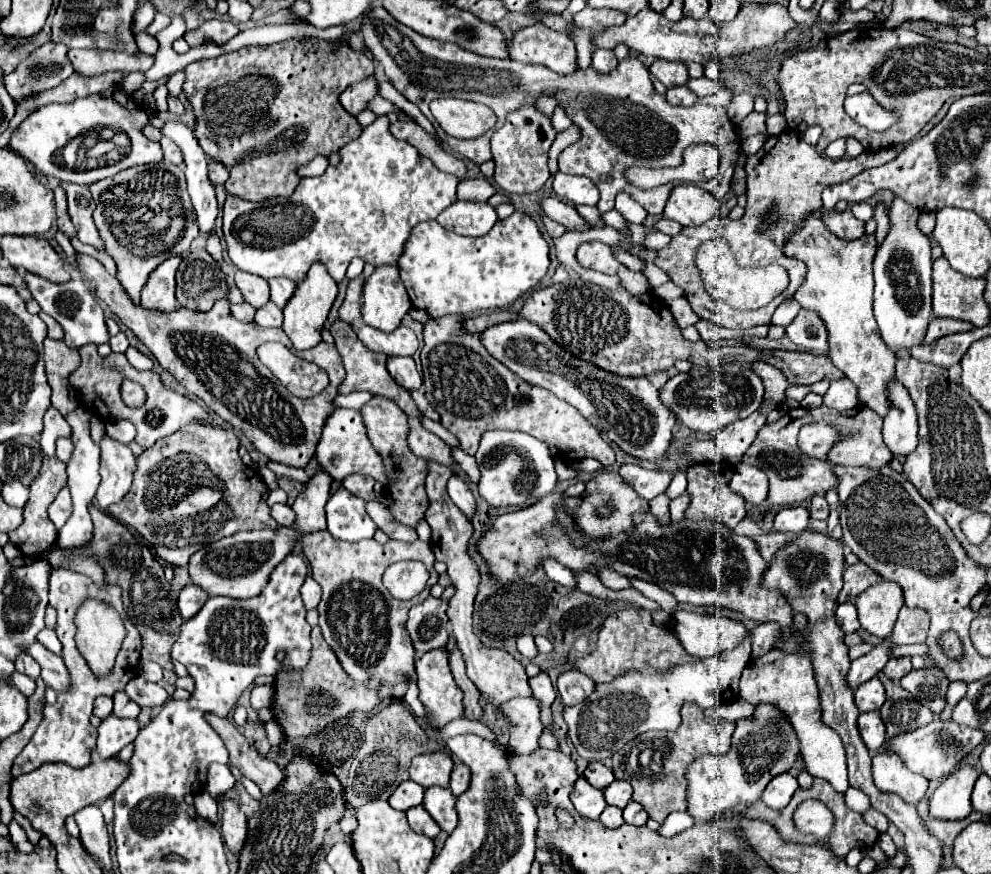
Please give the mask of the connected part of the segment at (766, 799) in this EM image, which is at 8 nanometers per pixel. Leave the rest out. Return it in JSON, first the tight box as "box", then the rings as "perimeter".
{"box":[761,773,799,809],"perimeter":[[[783,773],[767,785],[767,789],[761,795],[761,801],[771,809],[783,809],[791,801],[797,787],[799,787],[797,779],[789,773]]]}

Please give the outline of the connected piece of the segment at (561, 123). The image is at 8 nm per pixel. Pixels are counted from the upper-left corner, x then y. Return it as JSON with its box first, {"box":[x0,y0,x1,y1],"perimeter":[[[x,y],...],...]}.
{"box":[553,107,571,131],"perimeter":[[[555,107],[555,113],[553,113],[553,123],[555,123],[555,129],[557,131],[563,131],[571,125],[571,119],[567,117],[567,113],[561,109],[561,107]]]}

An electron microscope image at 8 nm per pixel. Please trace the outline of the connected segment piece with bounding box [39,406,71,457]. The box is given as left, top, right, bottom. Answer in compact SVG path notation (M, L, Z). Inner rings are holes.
M50 406L43 419L40 445L49 457L56 457L55 442L59 437L70 437L71 427L58 410Z

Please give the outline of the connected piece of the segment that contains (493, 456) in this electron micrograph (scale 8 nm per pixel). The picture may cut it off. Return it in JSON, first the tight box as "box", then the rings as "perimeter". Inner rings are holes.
{"box":[477,431,557,509],"perimeter":[[[487,431],[483,435],[477,463],[481,471],[479,493],[493,507],[515,507],[523,509],[537,503],[543,495],[551,493],[557,483],[555,461],[547,447],[527,433],[519,431]]]}

